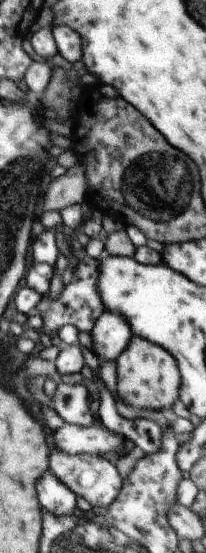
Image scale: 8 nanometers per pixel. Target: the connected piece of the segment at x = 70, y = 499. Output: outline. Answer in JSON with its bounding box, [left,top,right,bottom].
[40,473,79,516]

